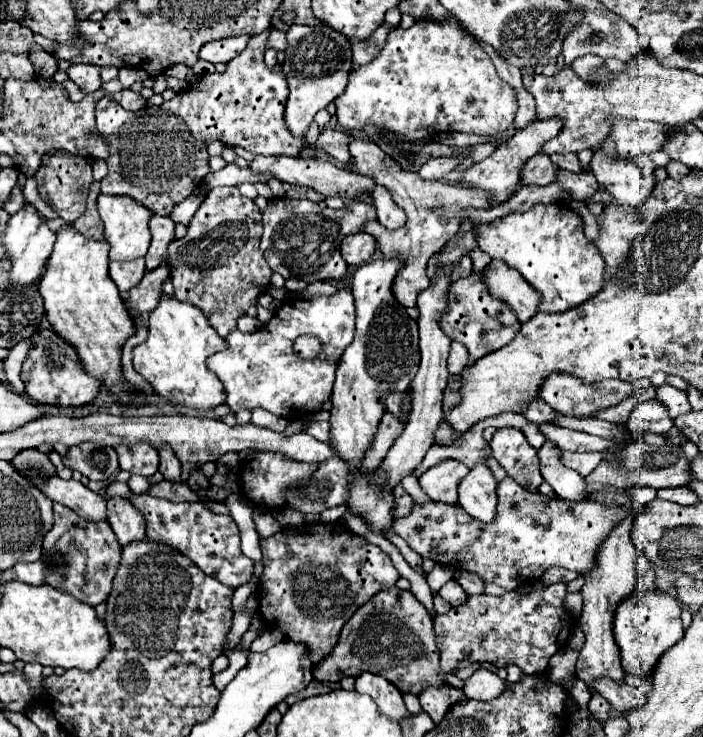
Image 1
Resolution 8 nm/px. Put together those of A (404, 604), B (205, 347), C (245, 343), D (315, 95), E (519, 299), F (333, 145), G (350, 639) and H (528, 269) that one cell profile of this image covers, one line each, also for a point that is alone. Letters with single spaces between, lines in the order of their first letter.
A G
B
C
D
E
F
H

